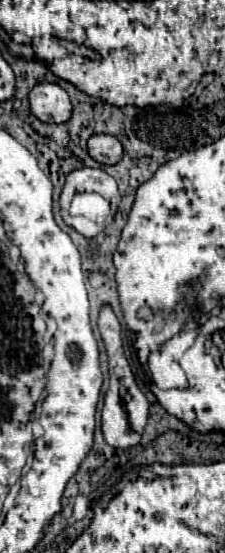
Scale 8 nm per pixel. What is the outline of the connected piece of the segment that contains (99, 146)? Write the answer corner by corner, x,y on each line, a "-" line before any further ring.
93,134
87,142
89,156
99,164
117,164
123,156
123,146
115,136

